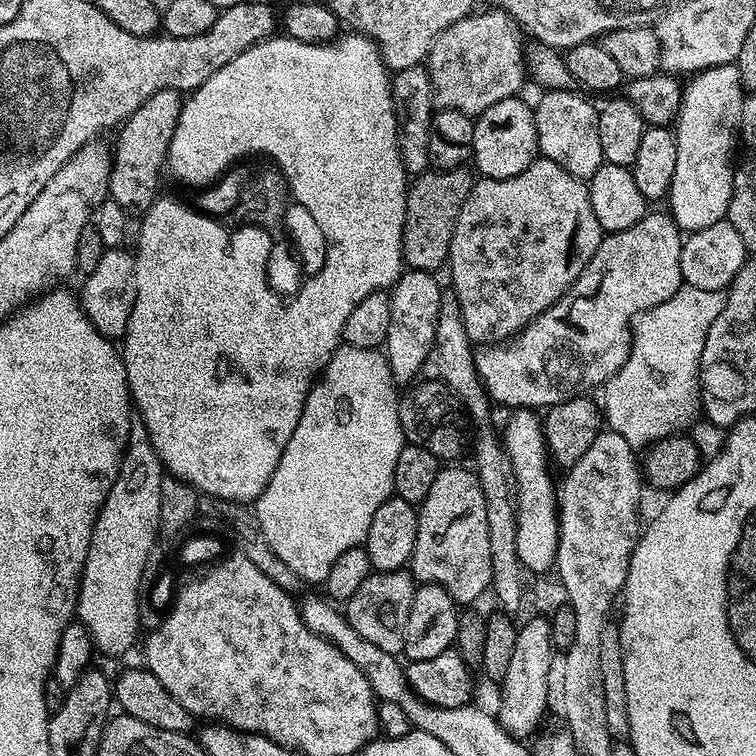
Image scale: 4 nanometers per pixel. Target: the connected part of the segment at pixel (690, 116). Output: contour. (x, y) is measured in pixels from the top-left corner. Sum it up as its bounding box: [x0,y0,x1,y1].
[668,64,746,232]

